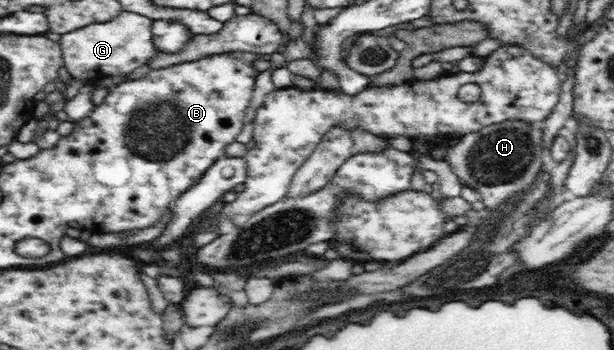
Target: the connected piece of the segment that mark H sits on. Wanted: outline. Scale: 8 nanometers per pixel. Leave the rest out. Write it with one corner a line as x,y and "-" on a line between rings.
506,120
497,125
489,125
481,130
463,135
457,144
446,149
443,158
463,185
479,192
487,209
495,209
511,194
521,192
525,186
533,184
543,166
543,156
547,156
543,135
537,124

